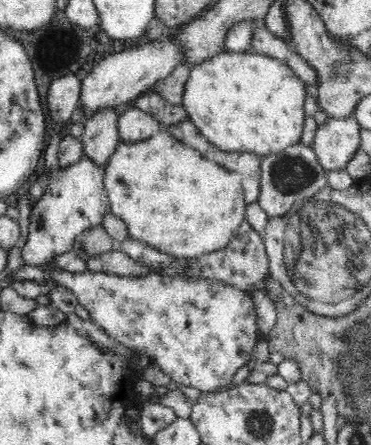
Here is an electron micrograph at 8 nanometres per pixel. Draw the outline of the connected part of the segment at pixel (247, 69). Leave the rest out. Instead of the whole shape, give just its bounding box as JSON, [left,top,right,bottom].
[180,51,305,156]

